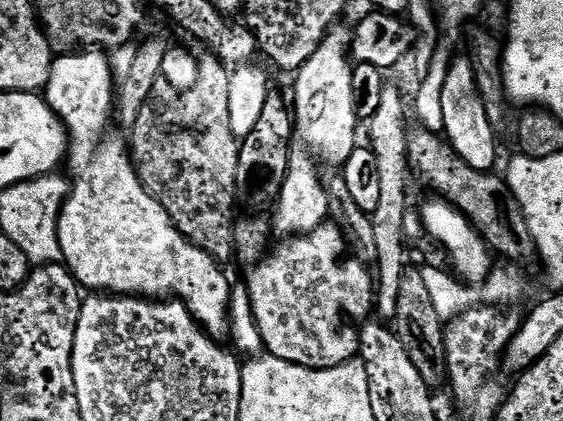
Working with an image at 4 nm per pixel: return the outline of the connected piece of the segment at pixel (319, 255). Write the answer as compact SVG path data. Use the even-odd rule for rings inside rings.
M333 221L282 243L285 244L250 269L247 280L264 350L283 361L291 361L291 365L311 369L331 369L358 358L361 328L375 311L375 279L370 268L353 254L346 232Z

